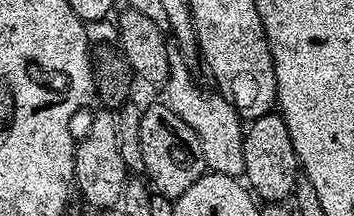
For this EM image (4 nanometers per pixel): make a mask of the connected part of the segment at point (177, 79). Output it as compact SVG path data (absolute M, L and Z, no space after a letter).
M169 50L168 60L170 61L170 73L168 80L162 85L165 103L194 129L203 146L205 166L211 172L241 176L244 171L244 127L239 115L225 101L221 93L210 89L206 91L192 80L192 71L188 68L189 60L179 50Z

